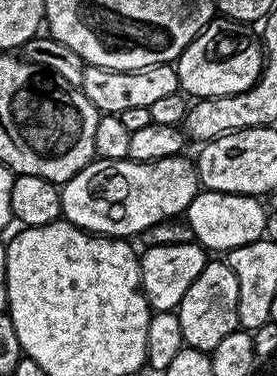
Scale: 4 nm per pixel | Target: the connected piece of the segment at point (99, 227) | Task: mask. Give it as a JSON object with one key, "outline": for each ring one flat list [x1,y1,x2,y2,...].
{"outline":[[178,154,167,159,153,160,151,163,138,163,130,158,96,158,89,165,85,165,85,169,78,171,68,183,62,184,62,218,83,231,90,231,93,235,127,239,139,236,145,229,161,221,182,216,193,201,193,197,201,190,194,162,190,158,188,160,183,158,182,154]]}

